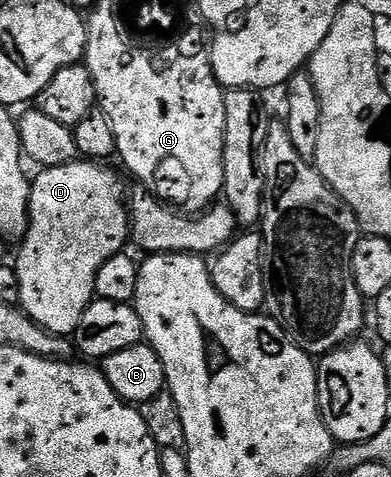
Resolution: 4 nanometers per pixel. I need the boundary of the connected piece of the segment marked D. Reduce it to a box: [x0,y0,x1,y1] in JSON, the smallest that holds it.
[16,158,131,336]

